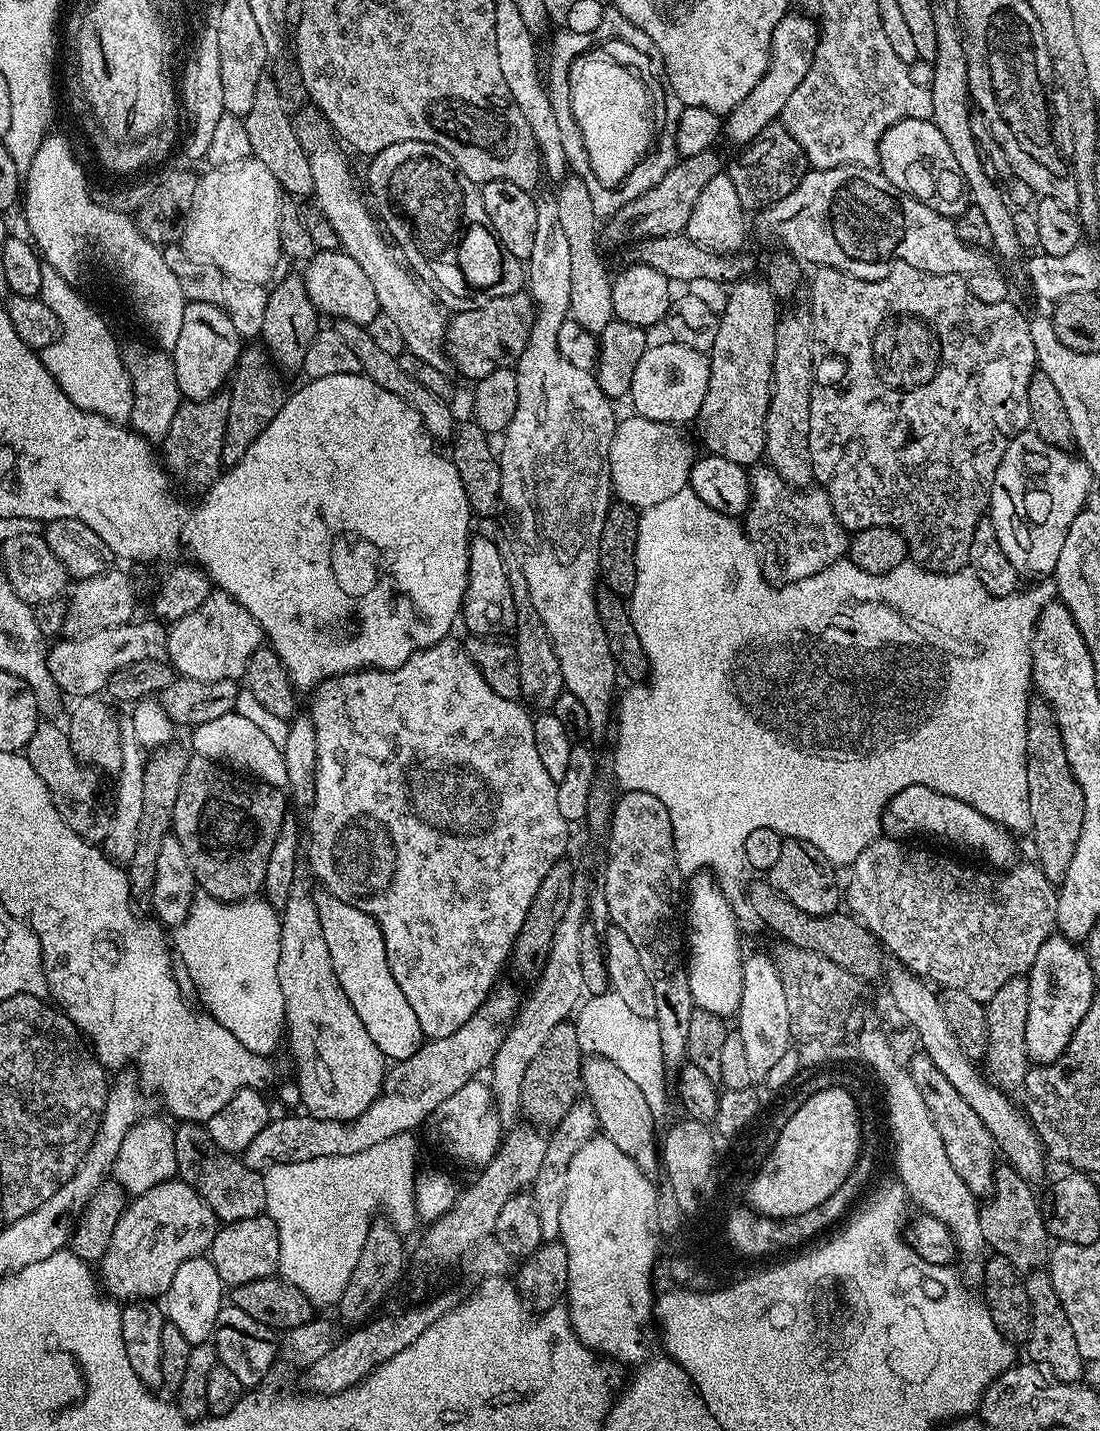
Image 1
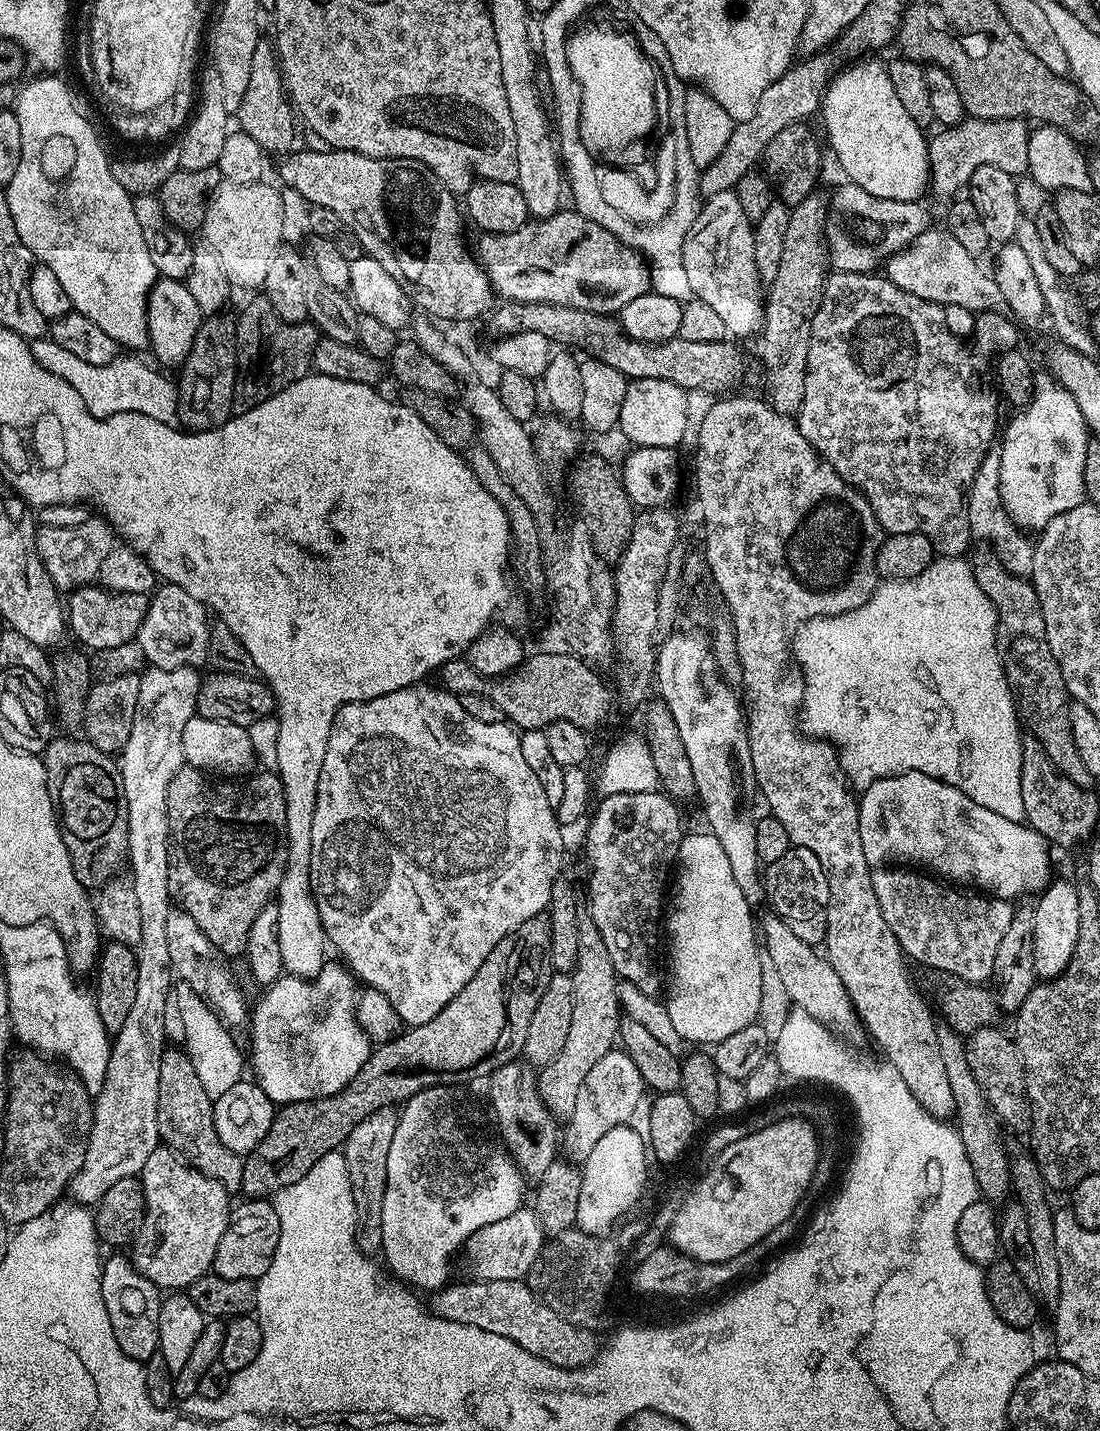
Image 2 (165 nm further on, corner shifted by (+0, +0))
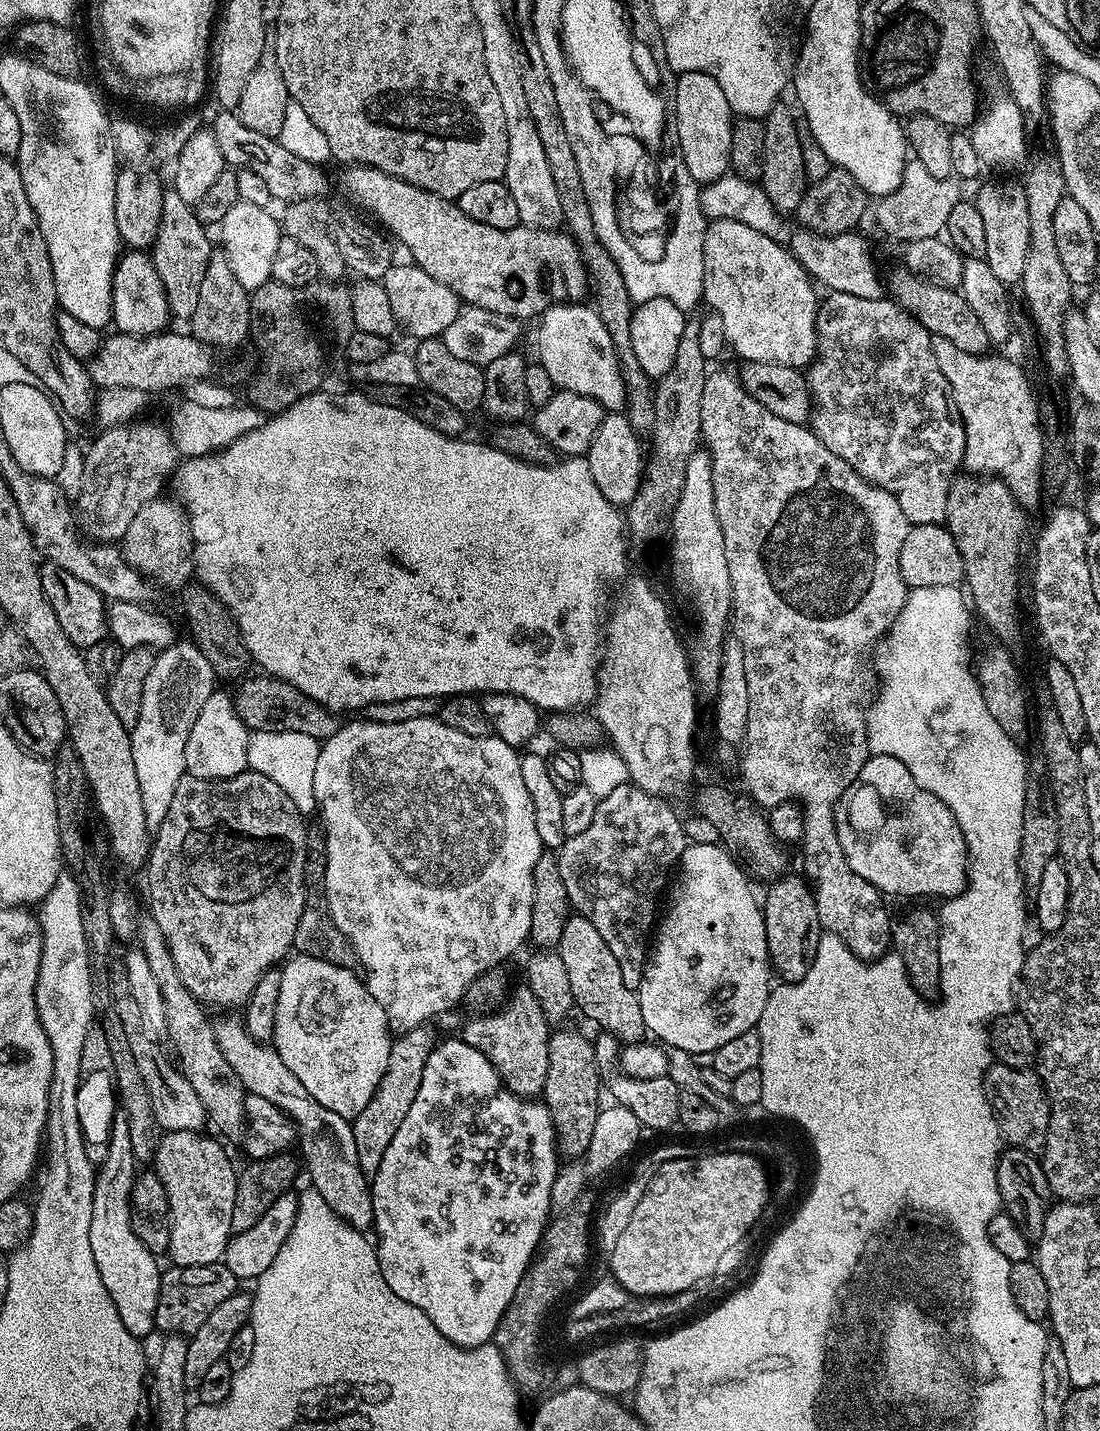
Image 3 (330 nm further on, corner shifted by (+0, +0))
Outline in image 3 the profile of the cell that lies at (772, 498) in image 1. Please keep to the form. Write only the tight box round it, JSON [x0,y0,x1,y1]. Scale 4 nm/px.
[700,371,910,960]

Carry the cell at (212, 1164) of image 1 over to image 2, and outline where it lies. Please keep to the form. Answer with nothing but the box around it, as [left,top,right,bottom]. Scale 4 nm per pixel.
[158,1047,244,1189]

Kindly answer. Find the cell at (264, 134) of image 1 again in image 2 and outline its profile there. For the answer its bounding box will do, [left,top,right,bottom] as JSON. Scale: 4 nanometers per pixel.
[234,38,298,157]

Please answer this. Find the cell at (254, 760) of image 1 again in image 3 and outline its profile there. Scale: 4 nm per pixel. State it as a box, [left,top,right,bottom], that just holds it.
[185,690,249,780]

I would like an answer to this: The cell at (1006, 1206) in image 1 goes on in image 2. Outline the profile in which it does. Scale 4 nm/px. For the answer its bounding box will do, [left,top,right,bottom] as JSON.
[936,1023,1011,1200]

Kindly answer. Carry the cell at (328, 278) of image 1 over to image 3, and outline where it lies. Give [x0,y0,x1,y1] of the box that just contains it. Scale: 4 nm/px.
[382,263,462,341]

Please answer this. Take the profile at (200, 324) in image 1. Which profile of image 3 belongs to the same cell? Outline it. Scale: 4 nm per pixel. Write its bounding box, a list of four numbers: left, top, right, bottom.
[112,250,173,336]

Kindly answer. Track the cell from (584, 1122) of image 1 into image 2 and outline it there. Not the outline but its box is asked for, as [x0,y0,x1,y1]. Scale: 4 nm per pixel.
[562,1050,646,1162]

